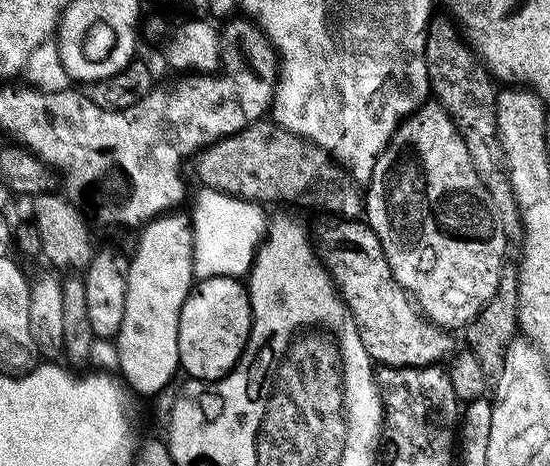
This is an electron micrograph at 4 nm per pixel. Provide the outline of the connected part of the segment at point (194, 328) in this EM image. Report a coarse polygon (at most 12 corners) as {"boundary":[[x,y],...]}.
{"boundary":[[195,282],[180,309],[178,362],[223,379],[250,341],[250,292]]}

